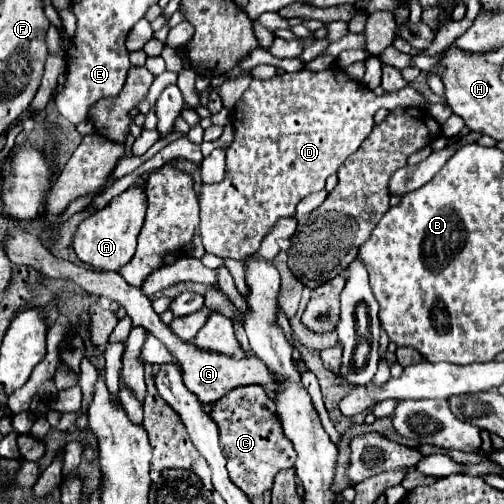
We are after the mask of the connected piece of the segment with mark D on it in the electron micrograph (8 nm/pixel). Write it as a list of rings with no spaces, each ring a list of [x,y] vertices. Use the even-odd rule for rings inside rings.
[[[331,68],[323,72],[301,70],[295,74],[273,76],[269,80],[251,80],[233,108],[231,124],[235,128],[235,140],[227,150],[227,176],[219,184],[203,184],[199,194],[203,246],[209,254],[219,258],[245,260],[255,254],[261,240],[273,228],[279,218],[295,216],[295,206],[311,192],[319,192],[325,180],[339,170],[339,166],[361,146],[373,128],[373,116],[379,108],[393,110],[397,106],[421,106],[425,98],[411,86],[375,96],[361,82],[351,80],[343,70]]]

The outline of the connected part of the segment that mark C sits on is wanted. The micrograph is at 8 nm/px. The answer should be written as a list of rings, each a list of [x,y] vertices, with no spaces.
[[[253,384],[233,388],[213,404],[211,418],[219,428],[219,444],[227,460],[229,478],[247,496],[257,496],[265,490],[271,490],[275,472],[291,468],[295,464],[295,450],[283,436],[279,420],[275,420],[275,402],[265,394],[261,386]]]

